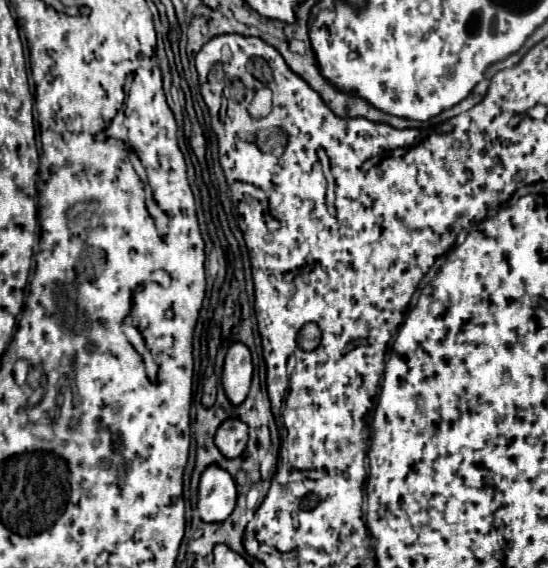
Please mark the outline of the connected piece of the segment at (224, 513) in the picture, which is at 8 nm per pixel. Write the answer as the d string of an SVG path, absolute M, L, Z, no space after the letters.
M207 466L199 482L199 514L203 522L223 522L235 508L237 490L231 474L219 466Z

